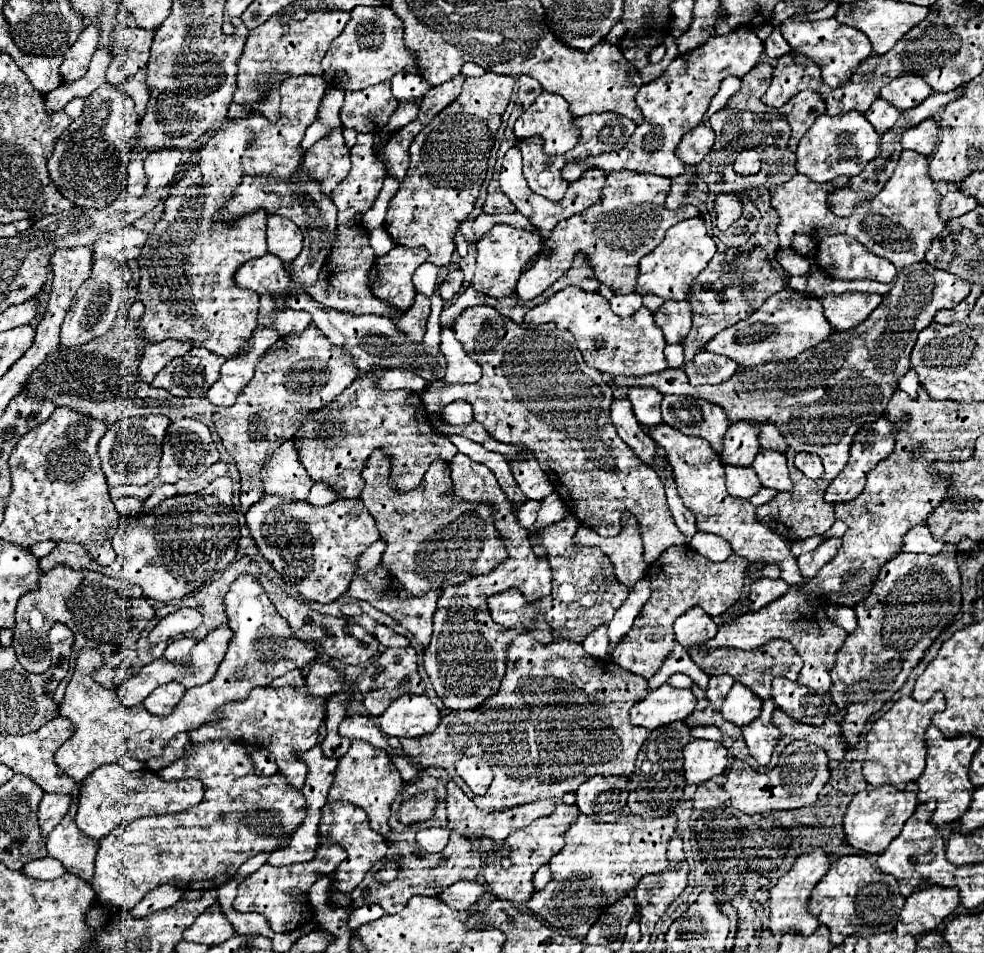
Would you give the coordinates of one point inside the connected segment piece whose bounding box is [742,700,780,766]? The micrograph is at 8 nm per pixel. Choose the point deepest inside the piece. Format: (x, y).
(761, 737)

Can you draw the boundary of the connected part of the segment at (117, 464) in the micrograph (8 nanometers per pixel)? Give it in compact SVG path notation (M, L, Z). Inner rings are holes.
M150 414L150 416L120 418L108 426L108 432L98 442L98 454L110 486L120 486L120 484L144 486L158 476L162 438L168 424L170 420L166 416Z

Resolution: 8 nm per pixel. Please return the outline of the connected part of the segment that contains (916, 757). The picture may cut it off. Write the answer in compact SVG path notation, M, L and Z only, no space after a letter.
M936 692L928 702L916 702L912 696L902 696L892 704L888 712L884 712L878 720L872 722L870 732L866 734L868 742L868 758L864 760L862 774L868 784L882 786L892 784L898 790L904 790L908 782L918 780L926 762L926 740L924 732L932 724L932 716L944 710L944 694Z

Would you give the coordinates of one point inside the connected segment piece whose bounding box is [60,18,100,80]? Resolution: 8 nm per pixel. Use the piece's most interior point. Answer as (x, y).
(76, 60)

